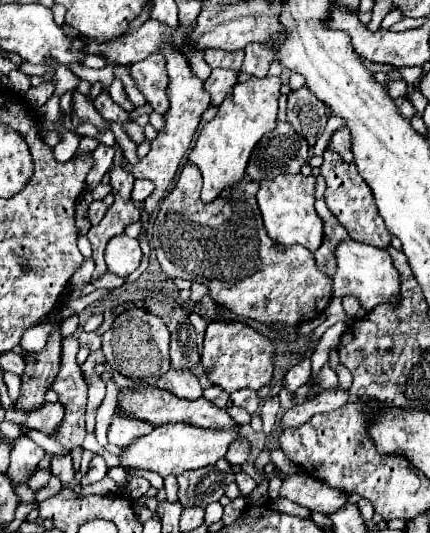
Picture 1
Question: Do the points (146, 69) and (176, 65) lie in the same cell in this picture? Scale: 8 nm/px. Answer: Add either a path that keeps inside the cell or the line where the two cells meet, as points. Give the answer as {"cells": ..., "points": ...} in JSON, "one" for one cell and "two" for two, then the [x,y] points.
{"cells":"two","points":[[160,51],[166,60],[169,75],[167,96],[169,97],[170,106],[164,115]]}

